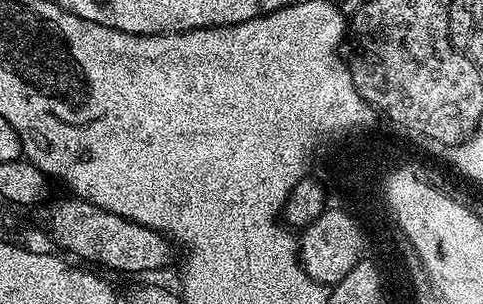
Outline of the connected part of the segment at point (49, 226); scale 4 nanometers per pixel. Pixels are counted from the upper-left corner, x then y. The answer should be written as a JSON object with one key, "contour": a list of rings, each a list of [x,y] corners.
{"contour":[[[66,198],[59,199],[56,203],[48,202],[42,208],[44,211],[41,227],[68,256],[76,255],[71,257],[84,264],[100,263],[111,271],[128,271],[131,275],[139,275],[142,271],[155,271],[158,267],[170,265],[173,243],[160,231],[129,221],[117,213],[109,213],[84,199]]]}

